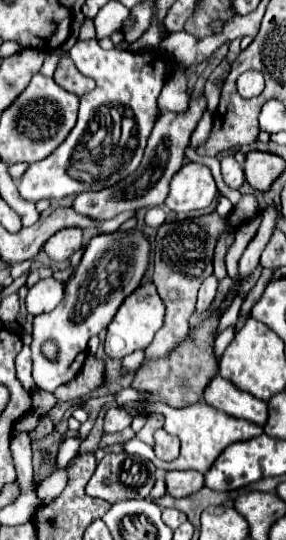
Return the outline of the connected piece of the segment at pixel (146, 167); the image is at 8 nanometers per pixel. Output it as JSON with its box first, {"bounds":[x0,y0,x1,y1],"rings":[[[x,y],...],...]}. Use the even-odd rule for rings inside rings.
{"bounds":[72,97,206,221],"rings":[[[200,97],[200,99],[190,99],[190,109],[186,113],[180,113],[180,115],[162,113],[148,137],[144,159],[138,165],[138,169],[130,177],[118,181],[112,187],[106,187],[100,191],[90,191],[90,193],[80,193],[72,207],[78,213],[96,217],[96,221],[106,221],[128,209],[144,209],[144,207],[148,209],[148,207],[162,205],[168,195],[168,183],[180,171],[180,167],[184,163],[184,151],[190,145],[190,135],[196,129],[204,109],[206,109],[206,99]]]}

